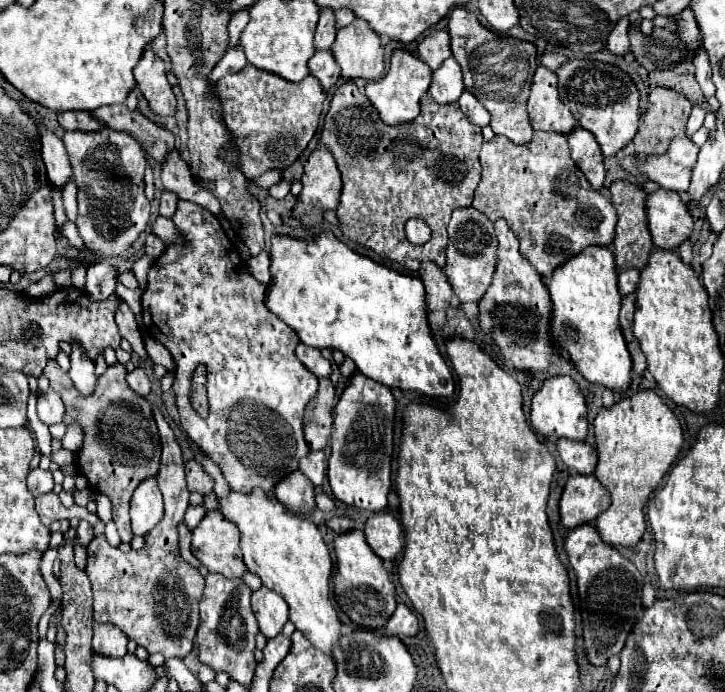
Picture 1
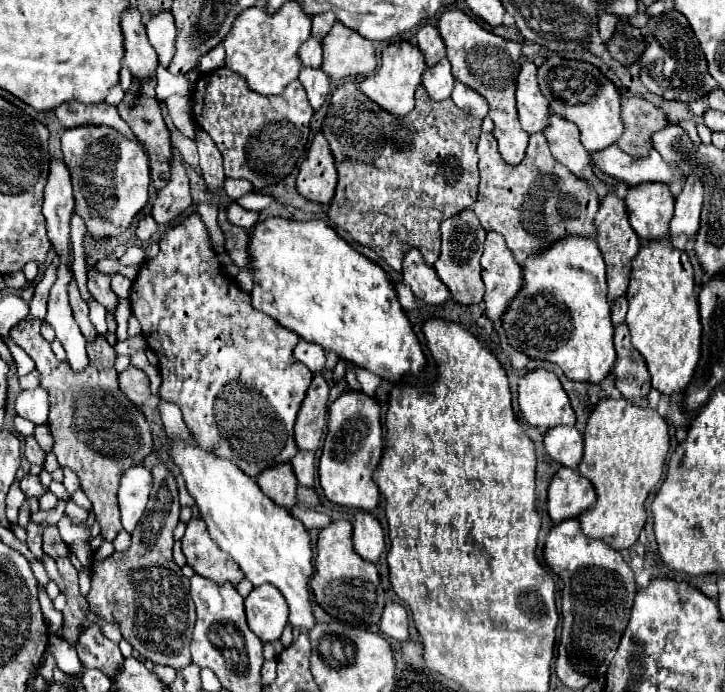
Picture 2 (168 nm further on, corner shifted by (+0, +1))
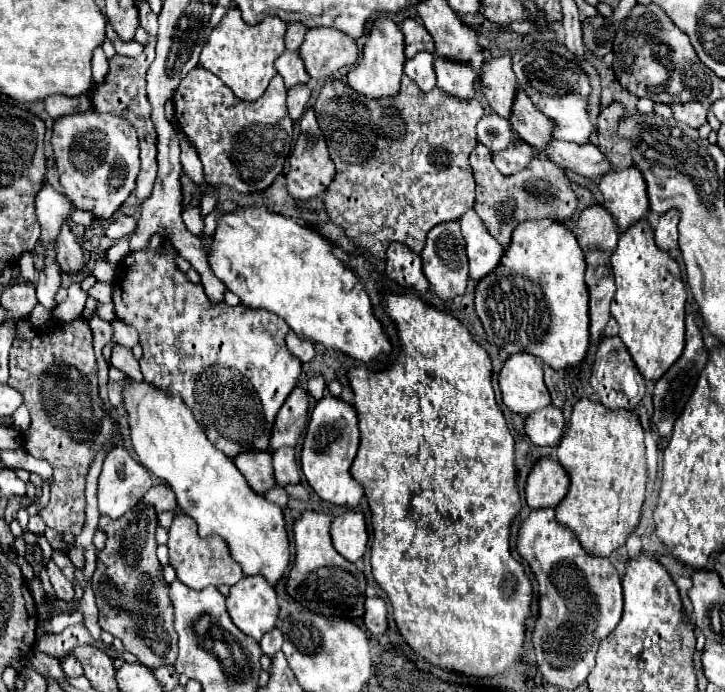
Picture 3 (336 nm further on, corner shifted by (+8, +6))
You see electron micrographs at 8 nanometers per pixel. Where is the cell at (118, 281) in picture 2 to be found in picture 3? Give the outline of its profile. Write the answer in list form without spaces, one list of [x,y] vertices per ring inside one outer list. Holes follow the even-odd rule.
[[[100,259],[100,261],[96,261],[96,265],[94,265],[94,277],[98,279],[98,281],[104,281],[104,283],[112,283],[112,277],[114,277],[114,269],[108,265],[108,261],[104,261],[104,259]]]

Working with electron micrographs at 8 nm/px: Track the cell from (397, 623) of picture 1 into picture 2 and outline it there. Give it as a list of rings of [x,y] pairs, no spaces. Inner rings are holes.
[[[386,602],[380,624],[380,632],[388,638],[404,642],[408,638],[408,614],[398,602]]]

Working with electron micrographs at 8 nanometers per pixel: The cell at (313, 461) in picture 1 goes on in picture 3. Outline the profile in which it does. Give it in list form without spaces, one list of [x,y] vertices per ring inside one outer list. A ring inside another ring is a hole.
[[[292,447],[276,449],[272,453],[272,463],[274,463],[274,475],[280,487],[288,483],[300,483],[300,469],[296,463],[296,455]]]

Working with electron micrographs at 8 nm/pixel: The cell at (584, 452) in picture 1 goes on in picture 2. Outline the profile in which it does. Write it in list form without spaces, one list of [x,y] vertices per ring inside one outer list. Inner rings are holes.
[[[556,426],[556,430],[544,434],[544,448],[562,466],[578,468],[584,452],[582,434],[574,426]]]

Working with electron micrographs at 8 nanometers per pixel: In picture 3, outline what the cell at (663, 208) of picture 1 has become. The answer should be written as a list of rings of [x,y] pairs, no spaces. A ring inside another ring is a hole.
[[[636,167],[606,173],[600,181],[600,191],[604,195],[606,209],[614,215],[622,233],[630,225],[646,219],[650,213],[646,181]]]

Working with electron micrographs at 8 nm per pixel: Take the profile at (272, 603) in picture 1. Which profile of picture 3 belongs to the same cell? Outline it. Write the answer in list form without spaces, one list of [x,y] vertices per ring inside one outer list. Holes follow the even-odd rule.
[[[260,575],[242,577],[236,585],[232,585],[226,597],[226,605],[234,625],[256,641],[260,641],[264,633],[276,627],[276,591]]]

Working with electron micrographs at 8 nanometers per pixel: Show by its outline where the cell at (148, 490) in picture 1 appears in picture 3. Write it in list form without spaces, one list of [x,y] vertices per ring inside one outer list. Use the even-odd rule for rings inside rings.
[[[116,445],[104,459],[102,465],[102,473],[98,479],[98,503],[100,503],[100,513],[108,515],[110,519],[118,519],[122,517],[132,505],[136,505],[142,495],[152,487],[152,479],[150,473],[144,469],[144,465],[140,465],[136,459],[130,457],[130,453],[122,447]]]

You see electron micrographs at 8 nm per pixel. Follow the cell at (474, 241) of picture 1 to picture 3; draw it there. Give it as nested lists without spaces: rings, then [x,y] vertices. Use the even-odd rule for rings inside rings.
[[[448,221],[442,225],[436,225],[426,239],[426,247],[422,251],[422,269],[428,277],[430,287],[440,299],[454,299],[458,295],[466,293],[468,285],[468,257],[466,257],[466,245],[460,231],[458,221]]]

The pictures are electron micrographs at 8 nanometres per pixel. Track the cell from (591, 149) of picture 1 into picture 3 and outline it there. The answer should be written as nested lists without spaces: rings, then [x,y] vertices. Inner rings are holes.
[[[520,89],[520,93],[516,95],[516,105],[514,105],[514,113],[510,119],[512,129],[526,141],[530,143],[538,153],[544,153],[546,145],[554,139],[552,131],[554,131],[554,121],[544,117],[544,113],[540,113],[534,103],[530,101],[530,97]]]

